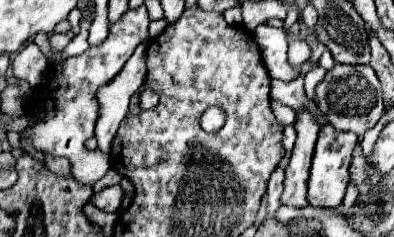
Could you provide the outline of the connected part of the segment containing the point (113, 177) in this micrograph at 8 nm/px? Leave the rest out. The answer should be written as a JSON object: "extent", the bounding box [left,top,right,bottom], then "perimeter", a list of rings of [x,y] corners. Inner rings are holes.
{"extent":[94,168,122,192],"perimeter":[[[112,168],[112,170],[108,170],[108,174],[106,174],[104,178],[100,178],[100,180],[94,184],[94,190],[98,192],[98,190],[110,186],[110,184],[120,184],[120,180],[122,180],[122,176]]]}

